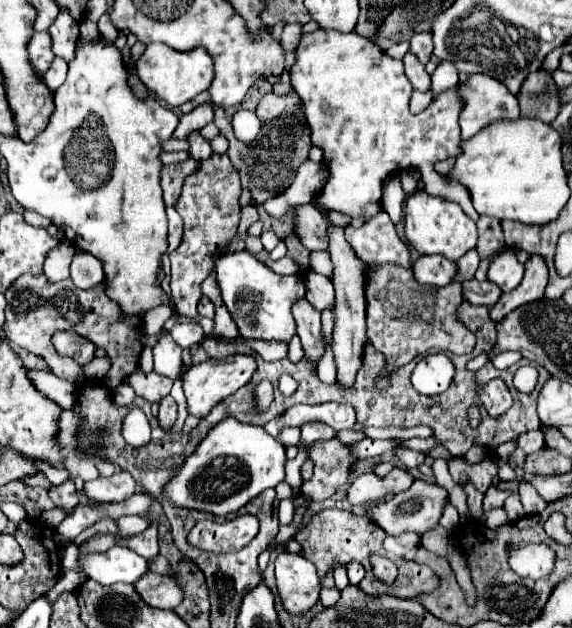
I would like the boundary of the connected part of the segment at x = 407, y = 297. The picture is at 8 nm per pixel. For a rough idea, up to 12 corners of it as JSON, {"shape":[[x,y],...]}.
{"shape":[[368,266],[368,340],[386,356],[375,383],[426,350],[470,354],[456,322],[460,282]]}

